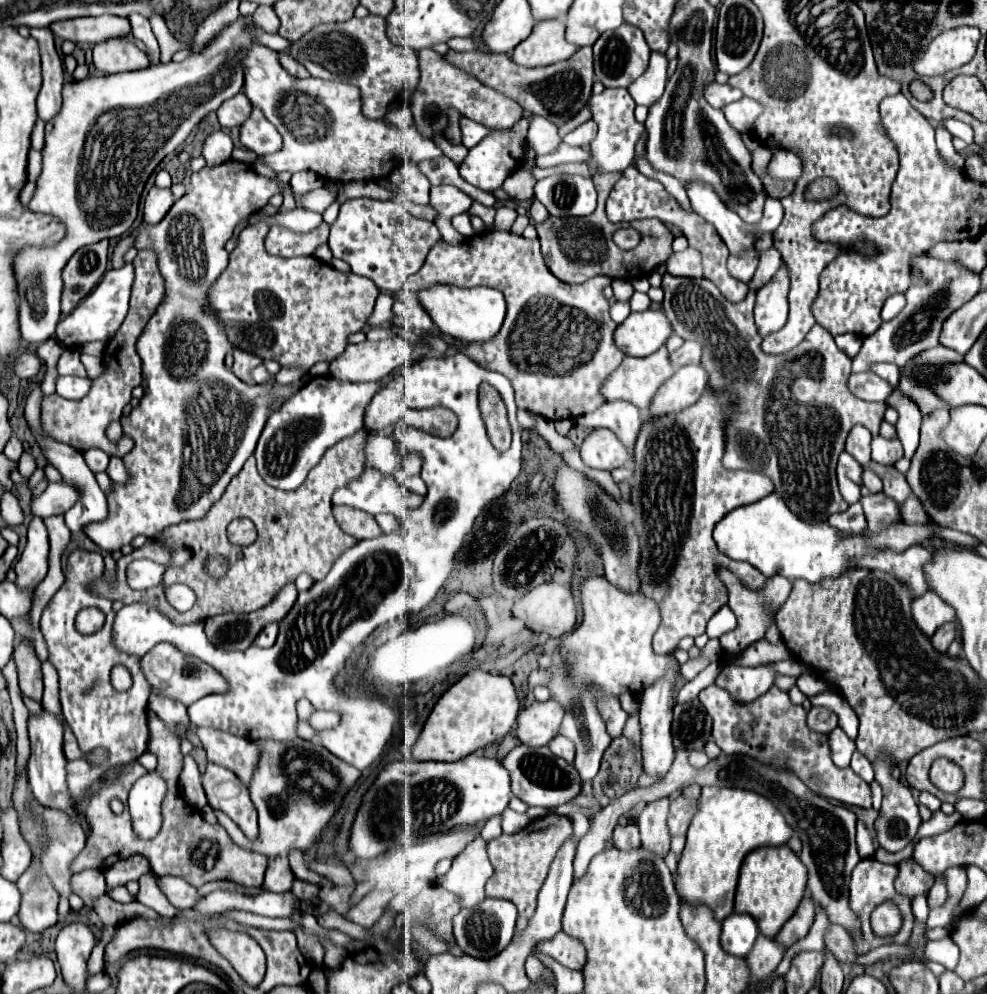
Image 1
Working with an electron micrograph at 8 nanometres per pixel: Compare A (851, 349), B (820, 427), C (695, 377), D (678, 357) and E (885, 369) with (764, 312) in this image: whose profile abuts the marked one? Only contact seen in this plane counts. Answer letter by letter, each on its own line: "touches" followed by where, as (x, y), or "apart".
A: apart
B: touches (754, 318)
C: apart
D: apart
E: apart

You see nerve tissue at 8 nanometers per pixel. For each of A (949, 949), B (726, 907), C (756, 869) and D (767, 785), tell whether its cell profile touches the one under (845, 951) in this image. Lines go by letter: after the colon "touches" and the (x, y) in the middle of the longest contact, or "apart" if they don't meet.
A: apart
B: apart
C: apart
D: touches (842, 926)

